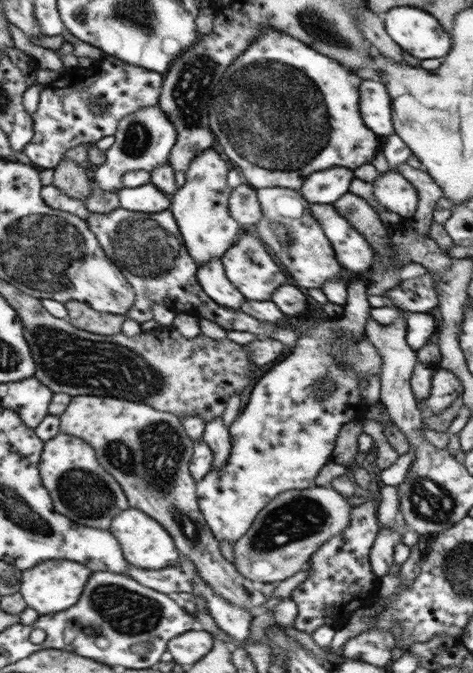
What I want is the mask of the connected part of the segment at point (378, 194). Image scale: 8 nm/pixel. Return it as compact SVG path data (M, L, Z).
M387 171L374 181L374 196L384 210L390 210L402 218L402 226L410 227L418 208L417 190L399 172Z

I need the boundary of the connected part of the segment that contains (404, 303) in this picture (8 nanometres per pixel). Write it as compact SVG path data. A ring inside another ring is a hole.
M428 272L424 276L402 281L396 288L386 291L386 296L393 306L408 313L436 312L439 303L436 280Z

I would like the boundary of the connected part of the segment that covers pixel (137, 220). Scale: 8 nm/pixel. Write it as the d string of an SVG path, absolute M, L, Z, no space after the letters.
M118 207L106 214L90 212L86 221L103 252L114 261L126 281L133 287L135 306L127 312L129 323L142 324L152 320L151 306L164 305L174 313L187 313L193 317L216 322L224 330L242 330L256 336L279 341L291 350L298 344L299 332L289 326L276 326L260 322L245 312L214 302L197 280L197 264L188 254L176 220L169 209L156 214L134 212Z

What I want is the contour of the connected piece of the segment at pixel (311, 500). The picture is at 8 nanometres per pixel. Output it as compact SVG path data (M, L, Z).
M314 485L276 496L258 513L244 536L234 542L233 565L248 580L277 585L304 570L322 544L349 526L354 504L334 488L328 490Z

